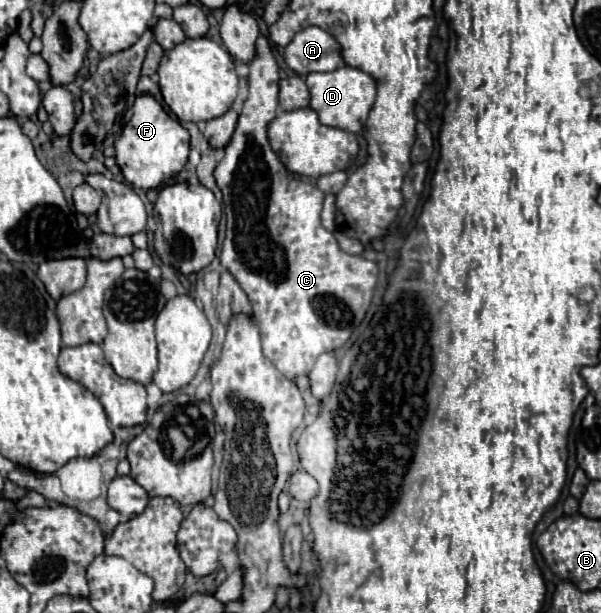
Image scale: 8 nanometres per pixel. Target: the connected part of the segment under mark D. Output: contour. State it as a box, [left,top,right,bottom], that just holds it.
[306,65,376,133]

